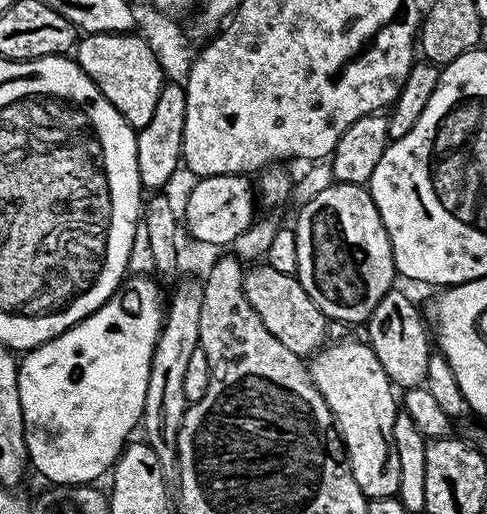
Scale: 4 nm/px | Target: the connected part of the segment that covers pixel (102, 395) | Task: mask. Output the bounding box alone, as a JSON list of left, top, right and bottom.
[17,278,163,484]

